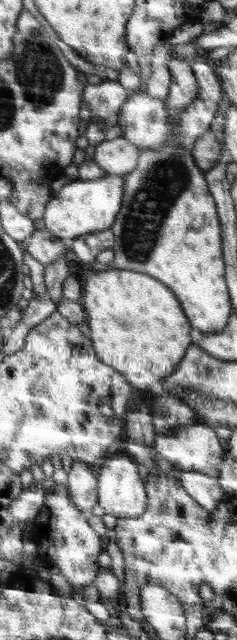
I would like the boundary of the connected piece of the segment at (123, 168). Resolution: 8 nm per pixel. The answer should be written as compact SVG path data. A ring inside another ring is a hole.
M126 138L104 140L95 148L94 162L106 173L126 175L136 168L140 150Z

